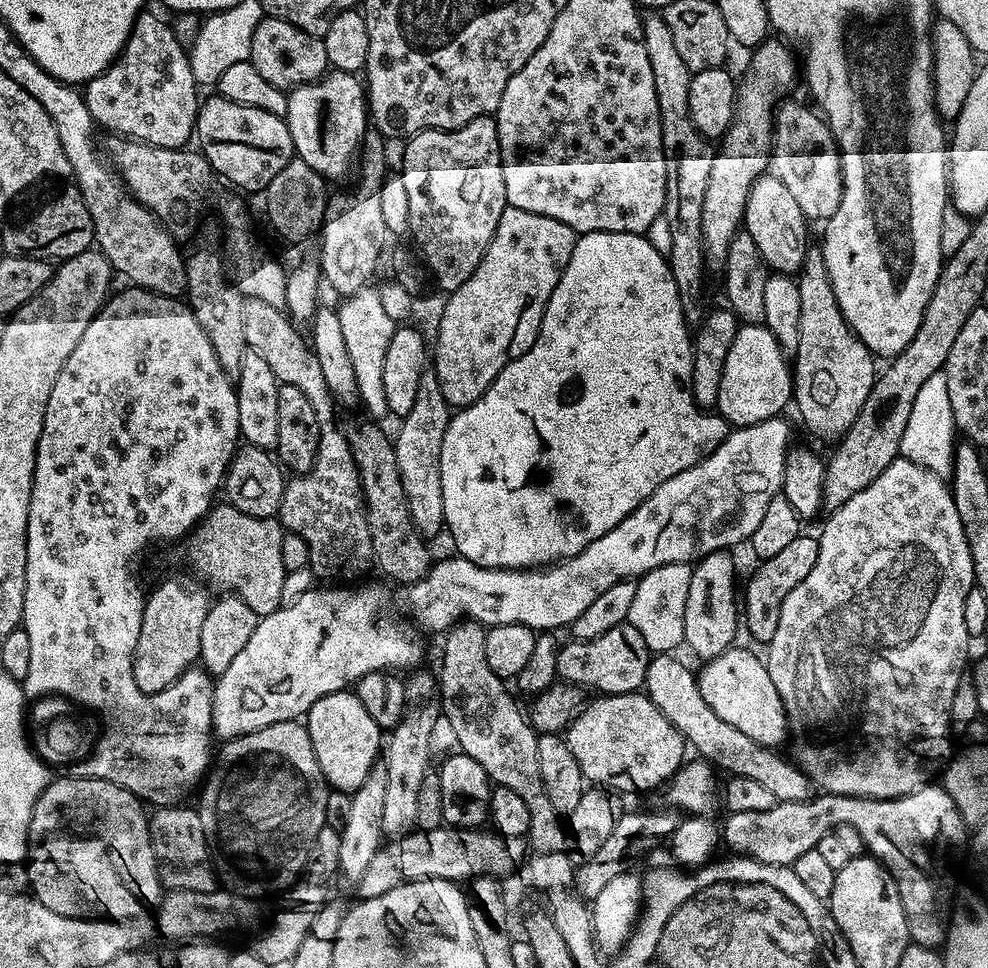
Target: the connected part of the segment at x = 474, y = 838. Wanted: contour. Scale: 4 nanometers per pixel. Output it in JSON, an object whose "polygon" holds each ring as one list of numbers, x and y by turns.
{"polygon":[[441,826,425,832,413,830,401,840,385,843,378,854,374,854,370,866,366,866,366,874,362,874,358,885,359,899,378,898,386,894,386,890,394,890,394,886,415,880,468,882,478,876,504,878,512,864,519,865,525,859,525,837,484,831]]}

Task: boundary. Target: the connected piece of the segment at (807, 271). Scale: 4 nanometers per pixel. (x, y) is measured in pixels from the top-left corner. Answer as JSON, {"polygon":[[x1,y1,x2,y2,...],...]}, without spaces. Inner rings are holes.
{"polygon":[[809,247,796,285,798,298,802,301,802,318,794,353,794,408,796,404,805,426,814,435,839,438,856,421,862,402,866,402,874,386,877,361,846,322,819,247]]}

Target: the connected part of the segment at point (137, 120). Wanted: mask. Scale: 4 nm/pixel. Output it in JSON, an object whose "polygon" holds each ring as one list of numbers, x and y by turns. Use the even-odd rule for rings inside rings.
{"polygon":[[151,10,141,12,134,22,132,33,124,44,124,49,112,65,102,74,83,85,84,101,90,110,93,121,101,129,109,128,109,133,123,136,129,140,141,140,144,144,153,144,159,148,183,149,189,139,193,139,196,130,196,115,200,112,202,96,199,96,198,85,190,70,188,52,177,35,175,27,167,24]]}

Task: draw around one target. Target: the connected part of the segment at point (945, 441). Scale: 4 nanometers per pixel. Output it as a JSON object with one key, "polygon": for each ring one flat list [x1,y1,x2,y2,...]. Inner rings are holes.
{"polygon":[[938,371,926,378,922,390,918,390,918,398,914,398,914,410,910,410,910,422,906,426,906,434,902,434,900,456,934,474,948,478,951,477,954,466,953,449,957,440,954,410,950,410,946,378,943,371]]}

